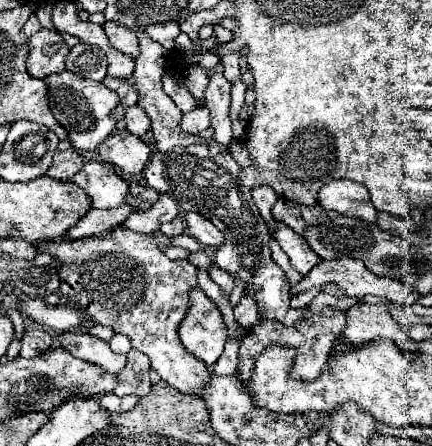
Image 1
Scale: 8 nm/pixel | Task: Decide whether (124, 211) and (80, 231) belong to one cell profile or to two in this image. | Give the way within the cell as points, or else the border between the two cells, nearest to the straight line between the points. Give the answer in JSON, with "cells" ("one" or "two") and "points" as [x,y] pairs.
{"cells":"one","points":[[102,218]]}

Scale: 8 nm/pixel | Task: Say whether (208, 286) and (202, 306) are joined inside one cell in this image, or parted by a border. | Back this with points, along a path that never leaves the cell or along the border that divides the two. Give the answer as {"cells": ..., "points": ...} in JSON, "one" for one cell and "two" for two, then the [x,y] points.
{"cells":"two","points":[[197,286],[218,306],[218,309],[220,309],[220,311],[222,312],[224,321],[228,326],[229,338]]}

